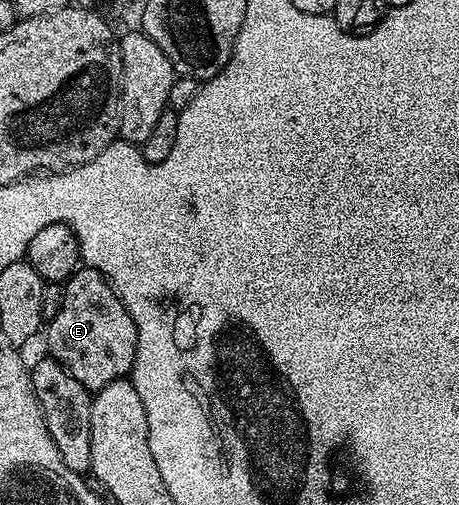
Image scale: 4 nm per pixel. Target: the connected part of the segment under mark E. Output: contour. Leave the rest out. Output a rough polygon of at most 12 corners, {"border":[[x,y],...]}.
{"border":[[79,267],[45,332],[88,389],[123,379],[138,345],[106,277]]}

